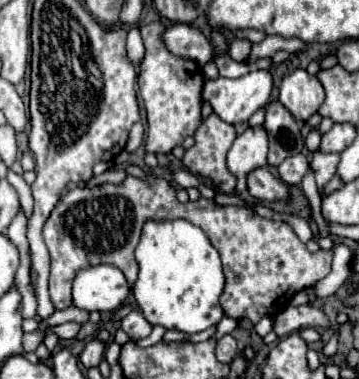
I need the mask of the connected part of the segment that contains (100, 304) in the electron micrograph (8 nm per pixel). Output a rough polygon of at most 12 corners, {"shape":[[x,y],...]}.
{"shape":[[113,265],[83,269],[73,305],[117,311],[131,287]]}

